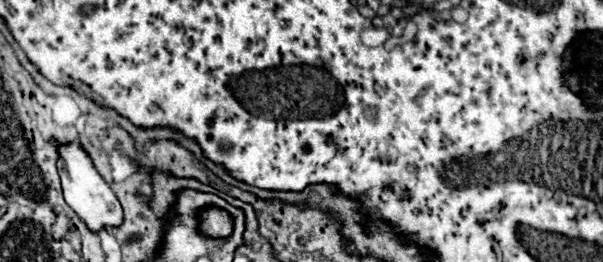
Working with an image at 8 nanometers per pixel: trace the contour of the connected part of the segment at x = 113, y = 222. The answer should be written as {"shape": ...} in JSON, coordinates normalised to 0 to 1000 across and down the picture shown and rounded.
{"shape":[[[129,538],[116,546],[96,546],[96,660],[103,691],[103,729],[109,775],[136,828],[136,844],[149,866],[149,882],[163,889],[172,866],[192,866],[202,851],[202,790],[182,721],[182,706],[169,683],[169,668],[159,653],[156,615],[149,592],[136,569]]]}

